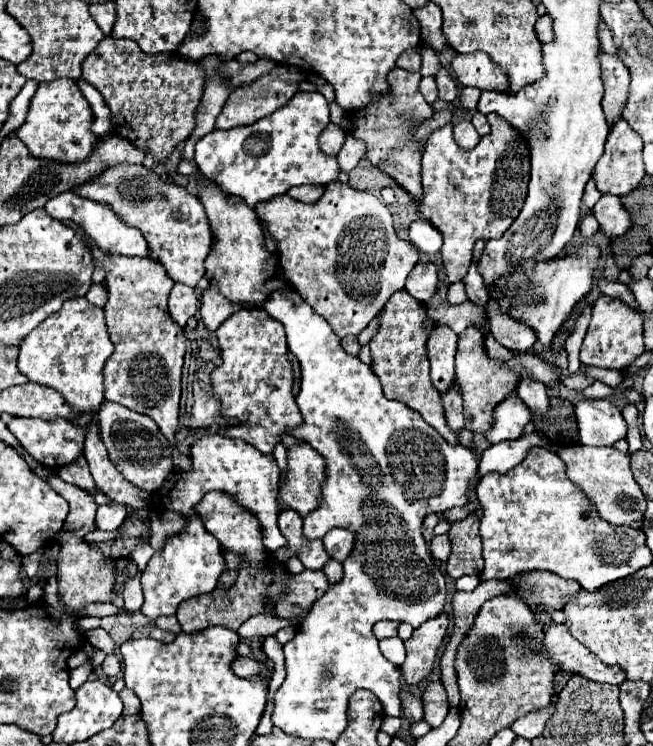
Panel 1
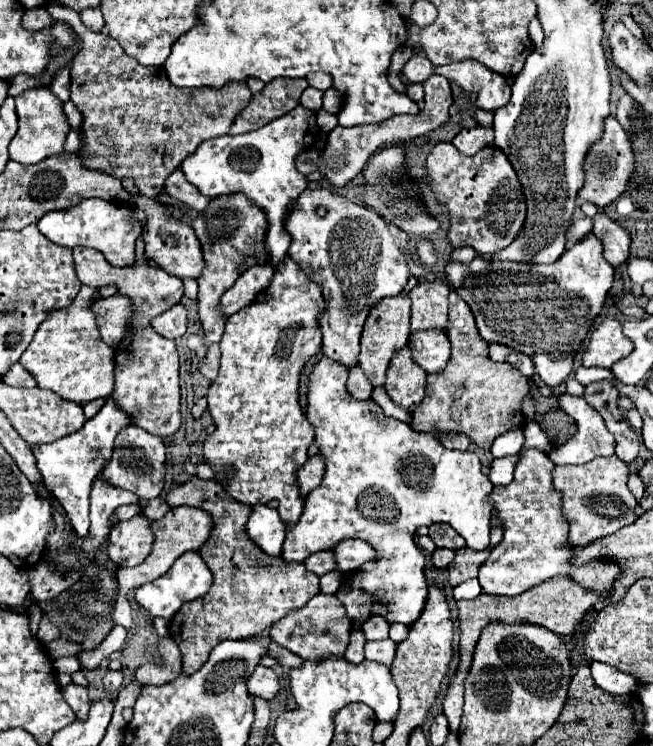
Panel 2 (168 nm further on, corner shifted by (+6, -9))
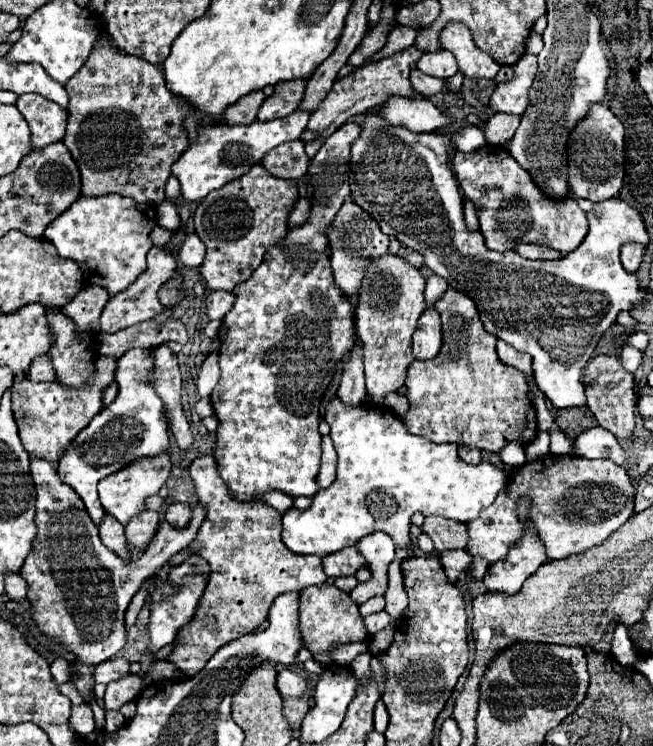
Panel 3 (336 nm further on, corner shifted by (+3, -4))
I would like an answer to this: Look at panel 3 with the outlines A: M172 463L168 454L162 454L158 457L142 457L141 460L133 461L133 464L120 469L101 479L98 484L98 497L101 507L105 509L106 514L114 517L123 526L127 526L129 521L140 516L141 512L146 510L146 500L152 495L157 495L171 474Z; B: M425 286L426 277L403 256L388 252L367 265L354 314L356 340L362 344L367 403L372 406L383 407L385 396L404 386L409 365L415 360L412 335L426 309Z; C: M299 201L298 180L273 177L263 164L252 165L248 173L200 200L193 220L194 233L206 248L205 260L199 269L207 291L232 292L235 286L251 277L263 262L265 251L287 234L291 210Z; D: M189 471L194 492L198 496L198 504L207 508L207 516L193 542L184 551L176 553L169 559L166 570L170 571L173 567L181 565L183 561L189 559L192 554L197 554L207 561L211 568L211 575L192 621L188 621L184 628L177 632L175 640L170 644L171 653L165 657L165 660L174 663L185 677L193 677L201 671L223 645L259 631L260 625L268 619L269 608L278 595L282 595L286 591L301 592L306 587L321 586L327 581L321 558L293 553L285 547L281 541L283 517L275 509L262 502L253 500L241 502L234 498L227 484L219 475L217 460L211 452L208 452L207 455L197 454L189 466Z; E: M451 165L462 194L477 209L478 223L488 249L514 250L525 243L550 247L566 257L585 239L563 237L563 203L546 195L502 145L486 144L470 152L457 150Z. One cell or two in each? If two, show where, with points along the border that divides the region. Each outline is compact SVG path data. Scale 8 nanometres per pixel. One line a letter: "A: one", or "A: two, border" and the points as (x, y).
A: one
B: one
C: one
D: one
E: one

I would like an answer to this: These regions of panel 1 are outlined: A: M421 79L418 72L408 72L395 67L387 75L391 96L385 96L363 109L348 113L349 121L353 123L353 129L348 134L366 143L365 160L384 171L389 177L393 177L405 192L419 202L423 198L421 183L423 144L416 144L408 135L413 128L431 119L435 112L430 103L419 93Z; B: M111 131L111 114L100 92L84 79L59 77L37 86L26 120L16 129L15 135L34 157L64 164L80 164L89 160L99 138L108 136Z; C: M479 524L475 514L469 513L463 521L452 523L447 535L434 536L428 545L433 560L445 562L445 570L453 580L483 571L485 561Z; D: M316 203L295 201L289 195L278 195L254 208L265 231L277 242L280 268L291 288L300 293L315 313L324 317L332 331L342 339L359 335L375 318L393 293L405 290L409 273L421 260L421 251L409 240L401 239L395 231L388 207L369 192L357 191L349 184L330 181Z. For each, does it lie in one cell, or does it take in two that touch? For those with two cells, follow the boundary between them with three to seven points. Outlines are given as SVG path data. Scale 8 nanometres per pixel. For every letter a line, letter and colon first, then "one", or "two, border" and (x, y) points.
A: one
B: two, border (76, 80), (75, 84), (91, 111), (90, 129), (98, 138)
C: two, border (447, 534), (450, 541), (450, 553), (446, 562)
D: one

